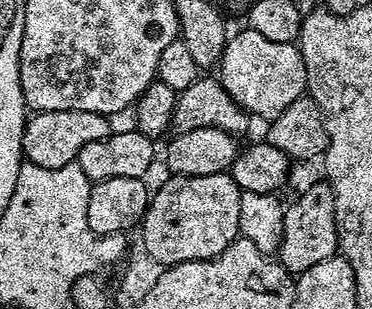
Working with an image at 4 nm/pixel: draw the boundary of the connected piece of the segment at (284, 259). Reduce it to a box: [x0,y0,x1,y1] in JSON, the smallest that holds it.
[276,183,339,276]

